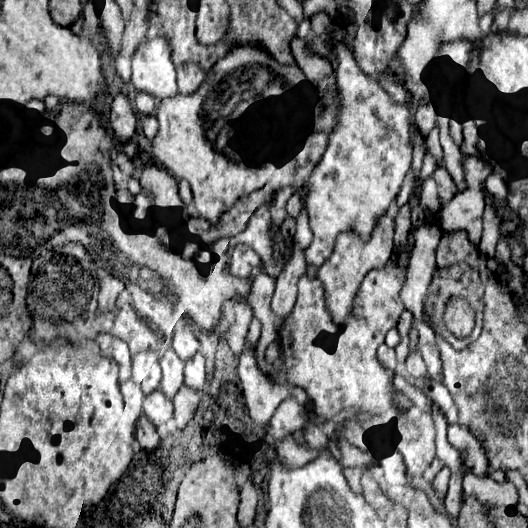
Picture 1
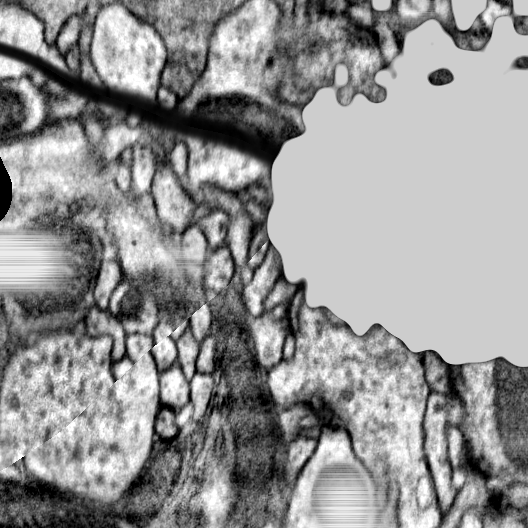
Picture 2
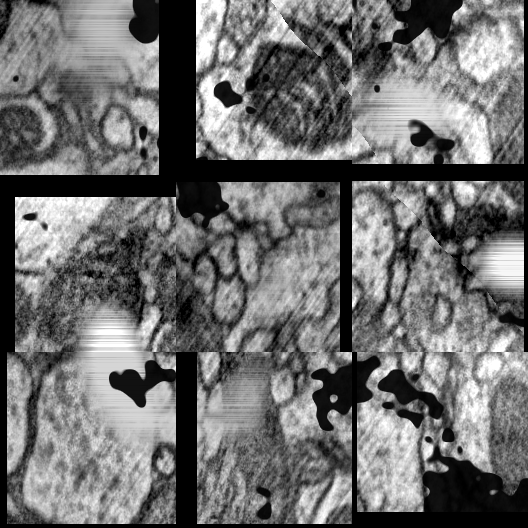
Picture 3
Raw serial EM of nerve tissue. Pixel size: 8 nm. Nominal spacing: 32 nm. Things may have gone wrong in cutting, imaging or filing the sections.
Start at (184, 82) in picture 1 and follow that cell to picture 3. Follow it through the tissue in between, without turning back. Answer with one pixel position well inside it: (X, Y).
(227, 51)

